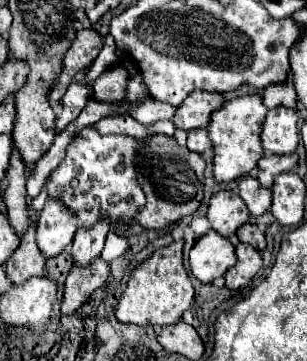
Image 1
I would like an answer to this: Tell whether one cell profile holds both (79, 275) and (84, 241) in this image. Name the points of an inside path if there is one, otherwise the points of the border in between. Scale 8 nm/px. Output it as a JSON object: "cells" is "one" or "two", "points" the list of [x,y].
{"cells":"two","points":[[74,264],[89,266],[90,262],[93,262],[98,256],[101,256]]}

